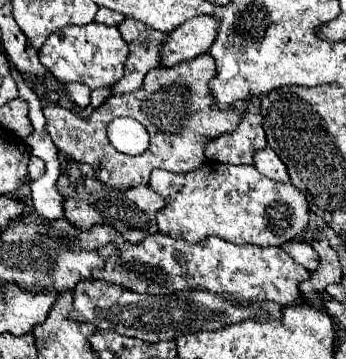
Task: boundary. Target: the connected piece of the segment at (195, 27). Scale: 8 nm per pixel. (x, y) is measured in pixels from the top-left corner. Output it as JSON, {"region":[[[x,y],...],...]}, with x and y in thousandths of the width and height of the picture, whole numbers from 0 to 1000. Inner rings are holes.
{"region":[[[561,47],[526,64],[491,92],[491,109],[474,120],[462,153],[468,181],[497,187],[526,170],[549,170],[607,136],[618,103],[630,97],[630,47]]]}

